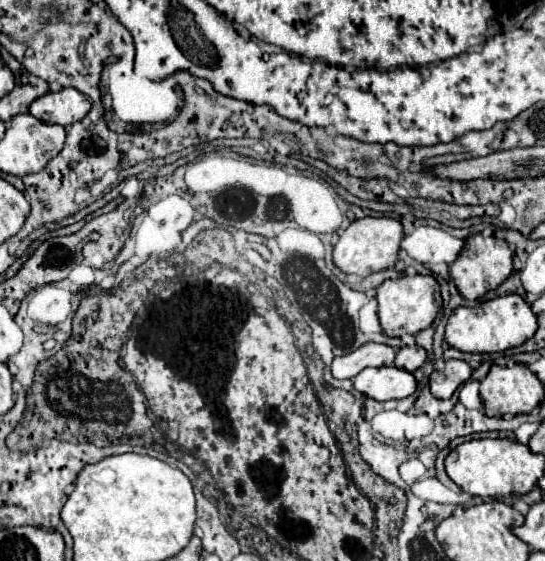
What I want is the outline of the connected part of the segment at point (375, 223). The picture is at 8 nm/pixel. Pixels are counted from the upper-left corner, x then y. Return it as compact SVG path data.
M362 218L354 220L340 236L340 240L334 246L334 264L344 272L344 274L356 274L356 276L368 276L372 272L380 272L386 268L392 268L398 250L400 250L400 240L404 238L402 224L394 218Z

